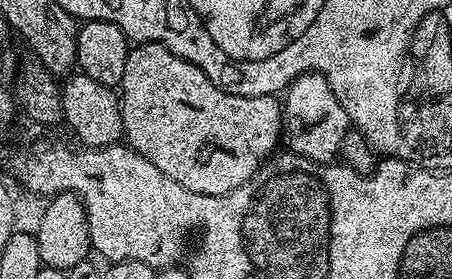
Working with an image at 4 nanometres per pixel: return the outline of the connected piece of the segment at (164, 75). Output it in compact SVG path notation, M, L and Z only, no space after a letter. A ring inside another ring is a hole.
M144 41L136 44L128 52L127 58L125 59L125 75L121 82L121 104L123 113L123 137L125 138L126 144L130 145L132 149L136 149L145 159L149 159L149 163L153 163L153 167L157 167L157 171L161 171L166 177L173 179L173 183L181 183L181 187L185 187L189 191L200 193L201 195L217 195L220 197L244 185L257 172L260 164L268 160L280 148L281 134L285 129L283 107L274 96L242 97L241 95L226 93L225 90L218 89L208 79L205 71L201 71L196 65L189 63L183 57L177 56L176 53L169 51L161 43L157 43L156 41Z

